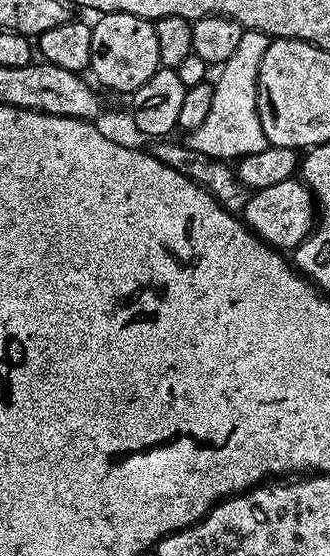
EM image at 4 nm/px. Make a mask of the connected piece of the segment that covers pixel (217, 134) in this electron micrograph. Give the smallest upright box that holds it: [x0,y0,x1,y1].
[188,30,271,161]

